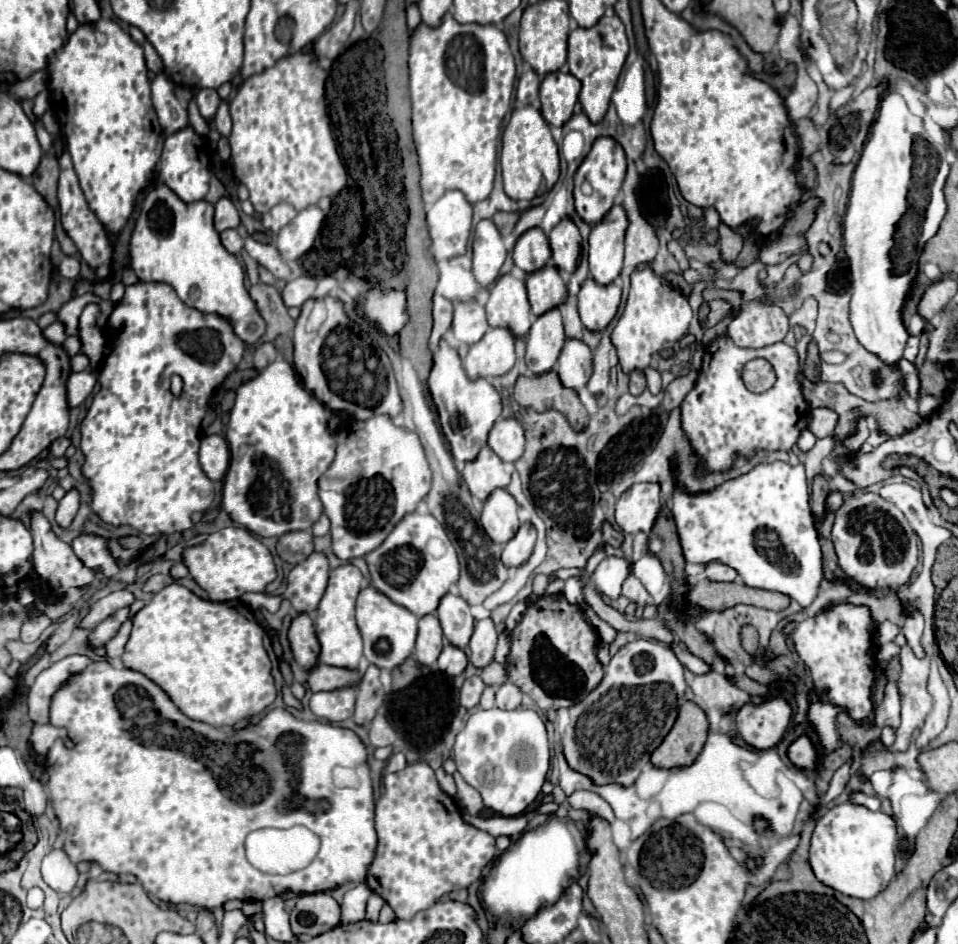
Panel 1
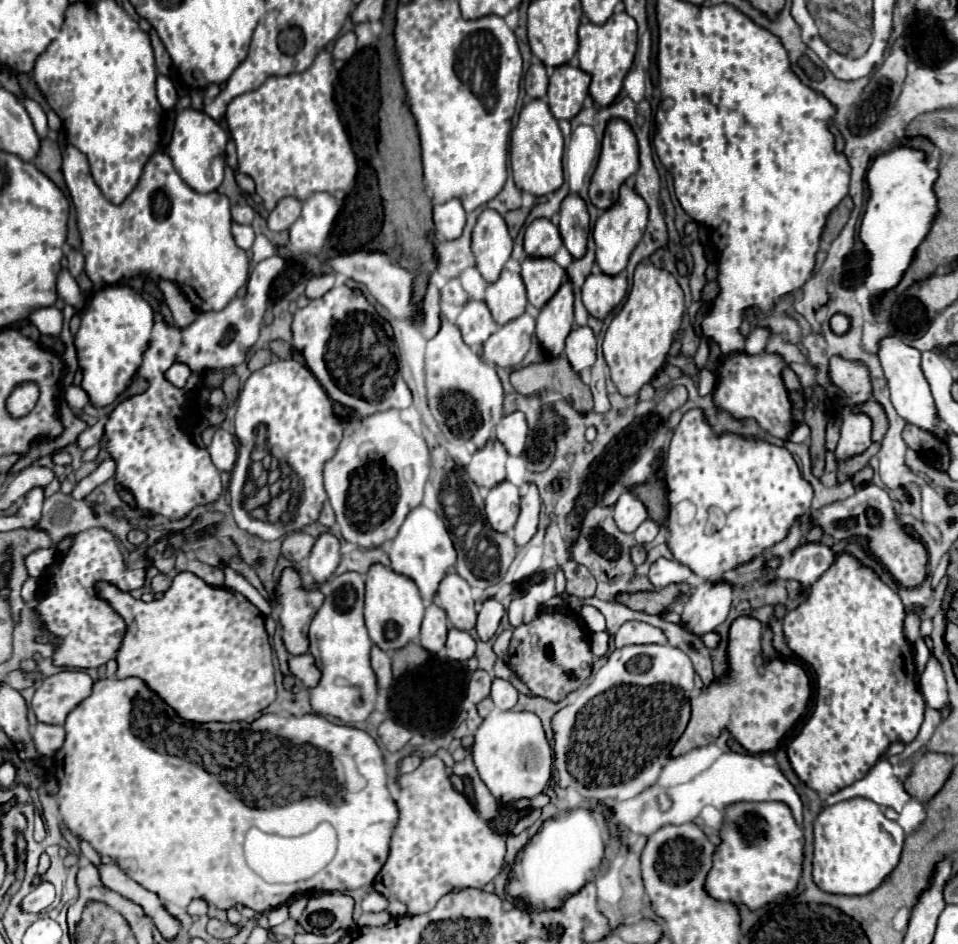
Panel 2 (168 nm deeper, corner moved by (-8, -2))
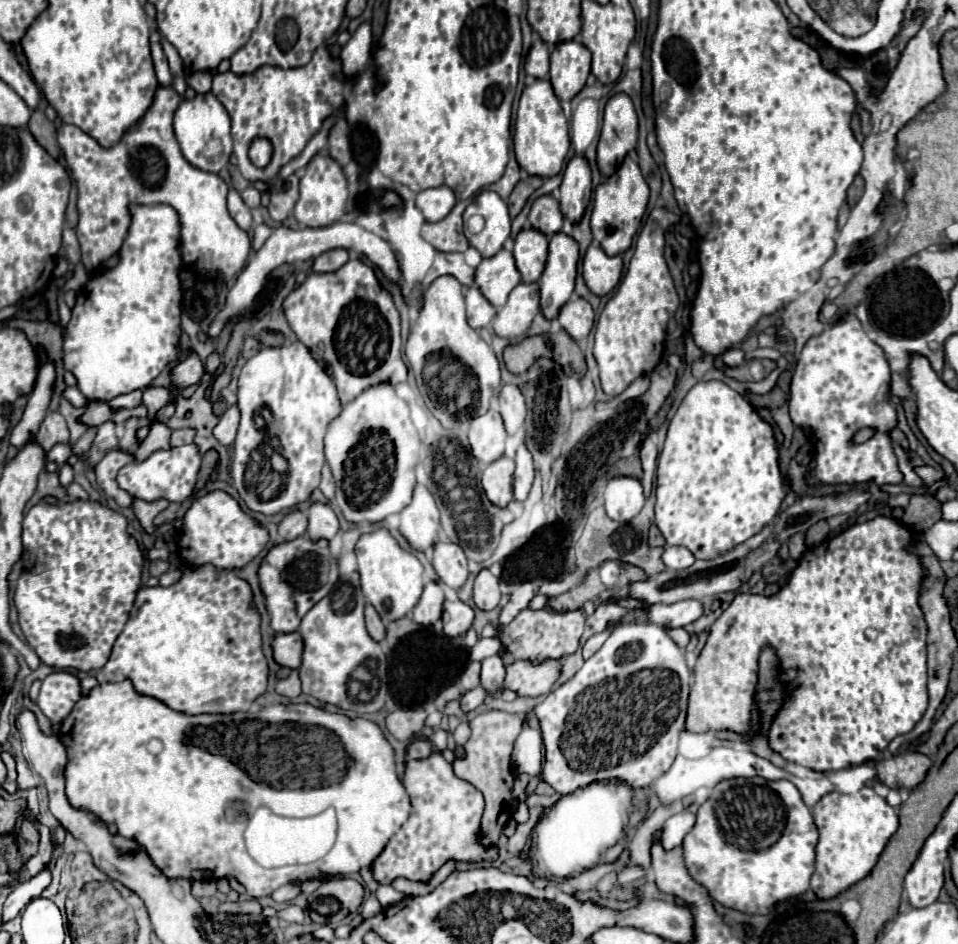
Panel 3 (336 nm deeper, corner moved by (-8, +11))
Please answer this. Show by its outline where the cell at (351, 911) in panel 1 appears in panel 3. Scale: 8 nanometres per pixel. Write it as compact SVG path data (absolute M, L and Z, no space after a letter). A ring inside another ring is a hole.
M379 885L379 889L375 891L375 897L379 899L381 907L389 907L393 903L399 903L403 899L403 893L395 891L391 885Z

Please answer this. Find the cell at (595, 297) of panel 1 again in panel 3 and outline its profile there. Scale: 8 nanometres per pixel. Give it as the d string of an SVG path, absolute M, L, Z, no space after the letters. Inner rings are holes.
M595 241L589 245L583 257L583 279L595 295L603 297L611 293L621 279L621 271L623 261L619 255L609 257Z

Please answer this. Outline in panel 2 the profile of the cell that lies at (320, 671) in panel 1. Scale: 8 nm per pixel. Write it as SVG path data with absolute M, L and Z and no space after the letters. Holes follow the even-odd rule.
M309 652L289 658L289 668L291 668L293 676L299 678L303 682L303 686L307 686L307 688L315 688L321 680L321 670L315 666L315 660Z

